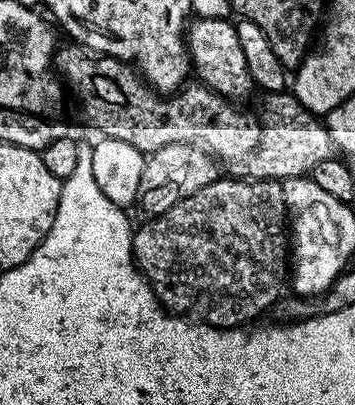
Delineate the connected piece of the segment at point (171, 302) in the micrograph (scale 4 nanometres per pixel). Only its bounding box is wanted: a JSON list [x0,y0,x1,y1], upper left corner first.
[133,177,287,327]

